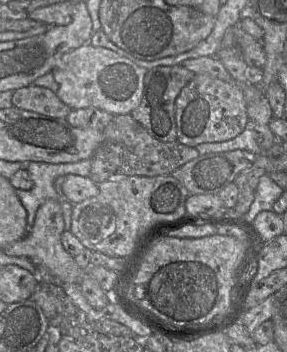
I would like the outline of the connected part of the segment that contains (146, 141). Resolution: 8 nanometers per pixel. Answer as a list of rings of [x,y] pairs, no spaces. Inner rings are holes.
[[[130,114],[116,115],[103,128],[103,140],[91,156],[89,178],[99,184],[115,176],[169,175],[199,156],[195,147],[177,141],[162,142],[151,136]]]

